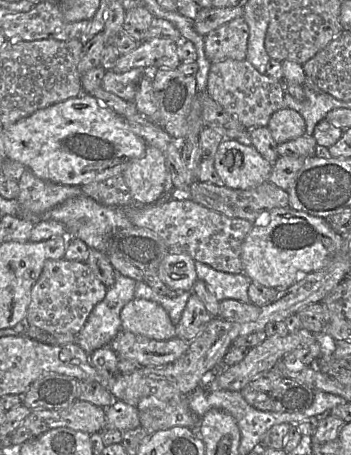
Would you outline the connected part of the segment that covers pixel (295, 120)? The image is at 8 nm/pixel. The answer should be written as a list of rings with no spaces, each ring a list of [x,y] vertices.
[[[289,108],[274,112],[267,128],[278,144],[303,136],[306,132],[306,124],[302,115]]]

